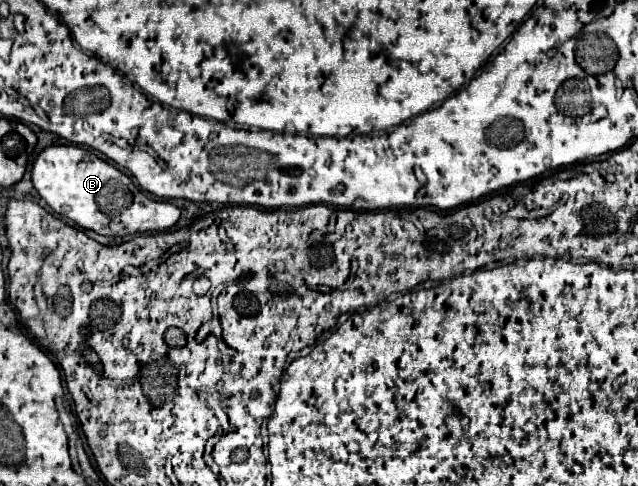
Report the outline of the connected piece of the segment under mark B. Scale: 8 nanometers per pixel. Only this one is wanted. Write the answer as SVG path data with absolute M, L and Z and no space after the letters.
M78 145L46 147L34 161L32 183L38 195L54 209L54 213L98 235L124 237L146 231L168 231L180 219L178 207L168 201L148 197L126 173L98 159L90 149Z

